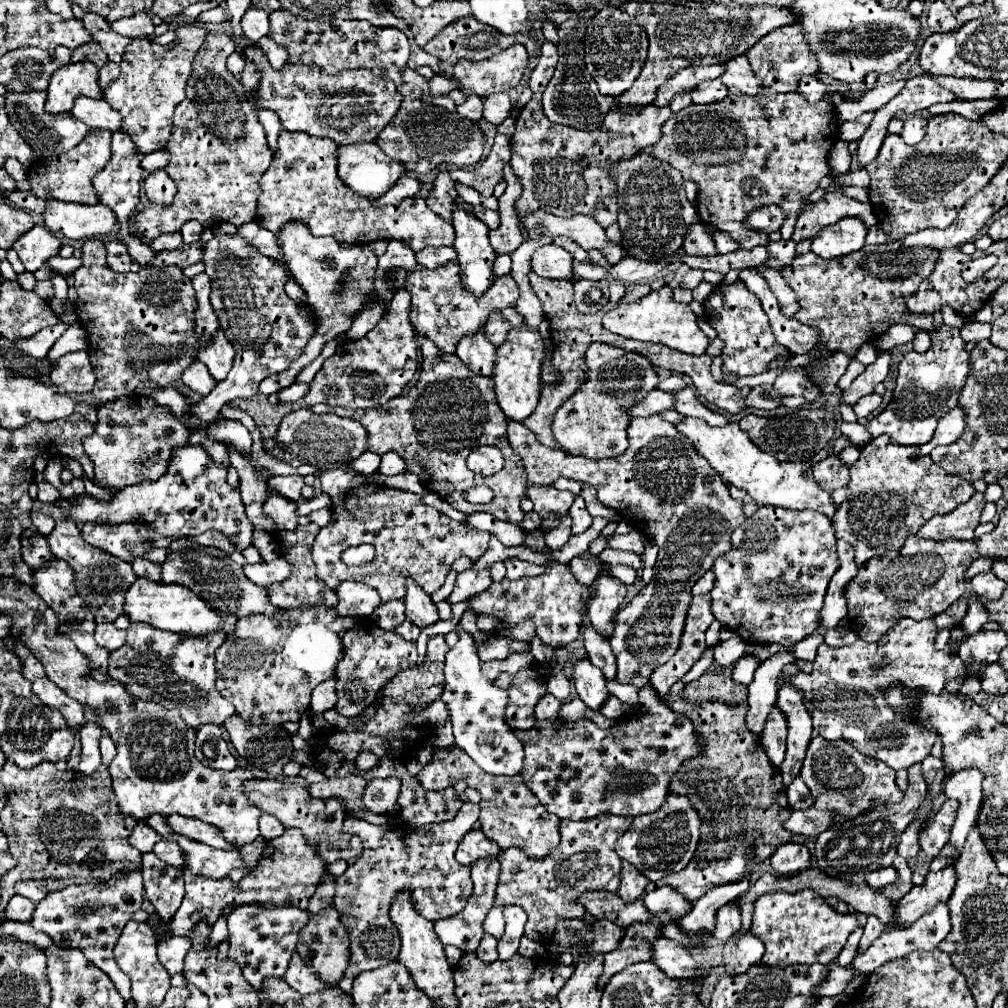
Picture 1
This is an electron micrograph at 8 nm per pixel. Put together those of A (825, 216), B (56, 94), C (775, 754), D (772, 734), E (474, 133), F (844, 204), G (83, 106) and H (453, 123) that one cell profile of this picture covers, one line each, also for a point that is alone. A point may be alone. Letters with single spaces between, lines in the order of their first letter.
A F
B
C D
E H
G

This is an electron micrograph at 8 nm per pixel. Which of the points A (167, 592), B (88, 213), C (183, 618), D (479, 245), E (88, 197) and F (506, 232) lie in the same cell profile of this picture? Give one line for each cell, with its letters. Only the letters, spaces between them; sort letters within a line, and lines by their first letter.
A C
B
D
E
F

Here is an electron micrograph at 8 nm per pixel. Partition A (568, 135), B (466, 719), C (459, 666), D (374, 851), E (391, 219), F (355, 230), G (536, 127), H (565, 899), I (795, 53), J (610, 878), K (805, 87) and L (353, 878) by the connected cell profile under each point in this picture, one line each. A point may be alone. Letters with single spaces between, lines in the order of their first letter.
A G
B C
D L
E F
H J
I
K

